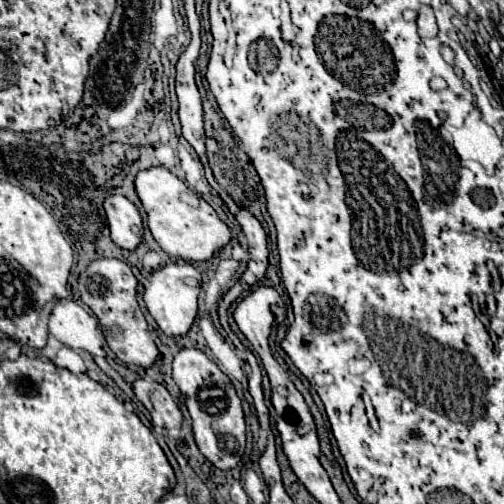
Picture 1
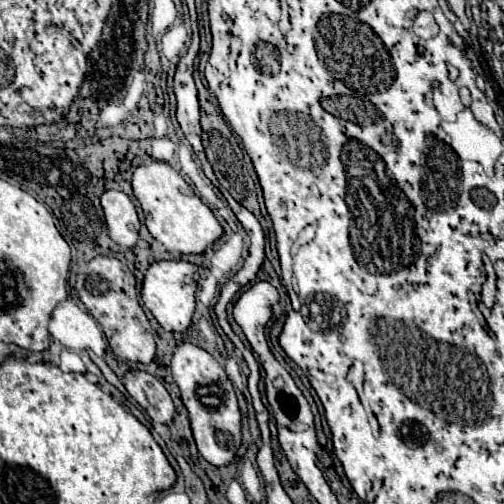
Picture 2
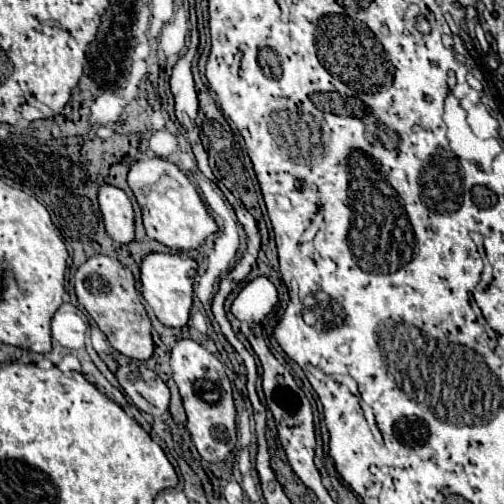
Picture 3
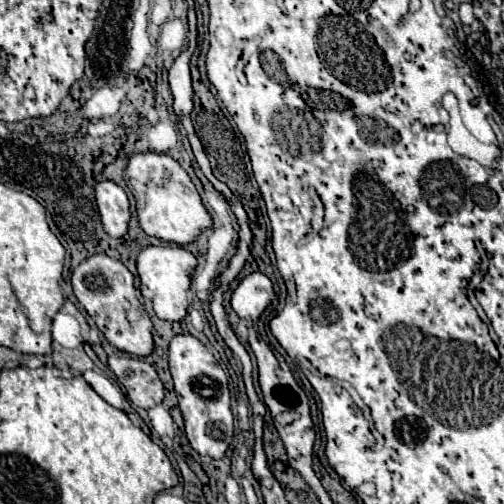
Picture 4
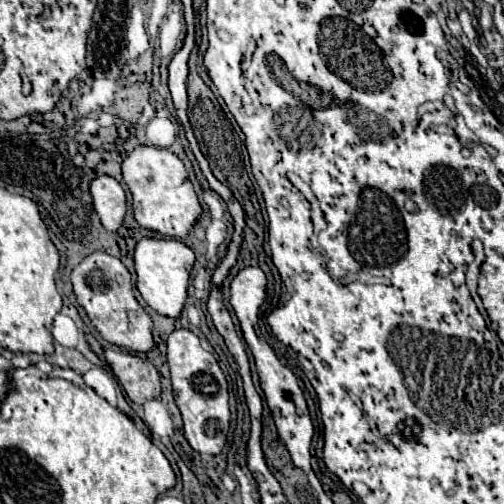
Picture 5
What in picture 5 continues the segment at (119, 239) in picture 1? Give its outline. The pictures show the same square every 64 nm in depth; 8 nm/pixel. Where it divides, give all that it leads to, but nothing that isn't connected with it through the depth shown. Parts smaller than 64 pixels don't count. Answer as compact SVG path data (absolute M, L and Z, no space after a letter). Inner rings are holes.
M102 174L90 182L90 194L102 226L110 232L116 232L126 212L124 188L112 176Z

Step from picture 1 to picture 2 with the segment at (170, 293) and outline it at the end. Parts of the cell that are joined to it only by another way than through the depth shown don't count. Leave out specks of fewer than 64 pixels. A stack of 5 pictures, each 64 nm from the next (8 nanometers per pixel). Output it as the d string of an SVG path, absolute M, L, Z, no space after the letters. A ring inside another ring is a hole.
M156 260L146 268L142 282L142 302L164 330L184 332L194 312L194 292L198 286L198 266L188 260Z

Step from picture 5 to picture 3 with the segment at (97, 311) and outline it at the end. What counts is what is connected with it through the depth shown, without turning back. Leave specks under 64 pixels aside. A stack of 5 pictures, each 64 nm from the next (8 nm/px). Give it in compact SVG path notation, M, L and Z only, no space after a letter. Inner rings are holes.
M102 254L88 258L74 274L74 290L78 302L86 308L86 312L94 318L98 328L106 334L112 348L128 358L146 360L154 352L154 342L150 334L152 324L138 298L134 284L136 280L124 264L120 264L116 258Z

